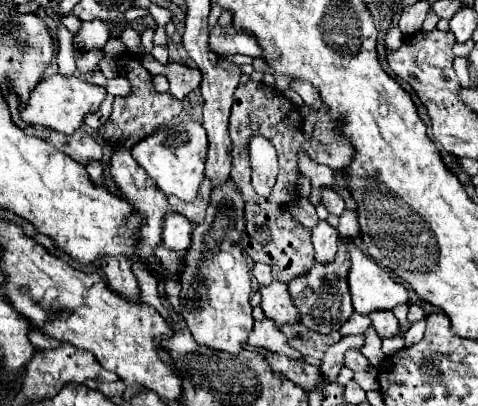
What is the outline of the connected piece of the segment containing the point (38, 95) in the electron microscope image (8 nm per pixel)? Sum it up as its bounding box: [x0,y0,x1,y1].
[18,74,106,134]

